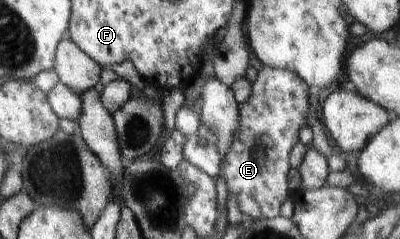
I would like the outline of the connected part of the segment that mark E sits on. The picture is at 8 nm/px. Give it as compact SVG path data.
M264 66L258 71L257 78L251 85L250 99L240 106L241 130L238 139L232 144L226 156L227 189L236 194L239 209L247 221L272 219L280 216L280 207L288 195L288 156L292 146L299 140L299 131L307 125L309 110L308 85L293 71Z

